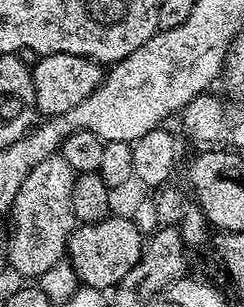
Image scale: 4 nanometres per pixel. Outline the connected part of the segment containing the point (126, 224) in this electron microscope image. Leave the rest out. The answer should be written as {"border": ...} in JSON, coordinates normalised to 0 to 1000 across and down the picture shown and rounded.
{"border":[[[447,700],[402,726],[328,733],[295,749],[295,762],[279,769],[270,850],[311,889],[311,912],[332,932],[443,948],[504,909],[533,870],[566,857],[566,844],[590,827],[594,795],[594,762],[574,756],[537,704]]]}

